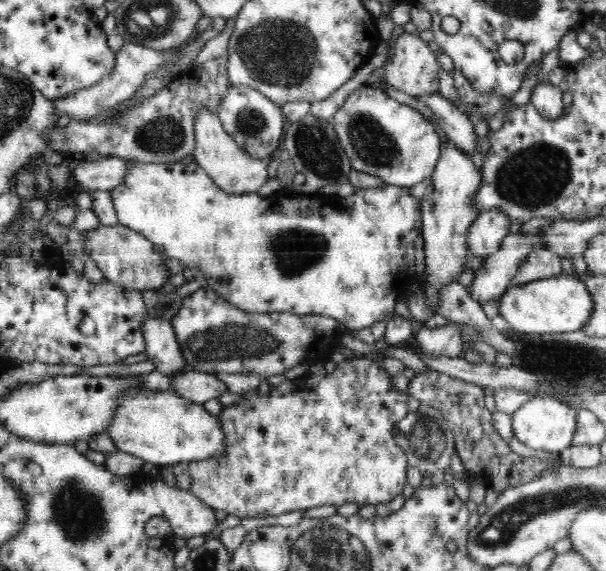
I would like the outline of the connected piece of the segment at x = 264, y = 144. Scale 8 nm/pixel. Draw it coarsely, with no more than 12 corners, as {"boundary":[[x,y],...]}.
{"boundary":[[231,84],[217,115],[251,159],[269,160],[287,123],[255,89]]}

